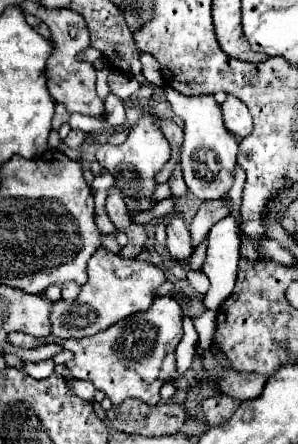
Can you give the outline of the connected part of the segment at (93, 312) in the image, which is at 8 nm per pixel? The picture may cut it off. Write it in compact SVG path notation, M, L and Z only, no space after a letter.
M100 248L88 262L88 282L80 288L74 302L58 300L52 308L52 334L58 338L84 338L106 330L110 324L128 318L140 310L148 310L154 304L158 286L166 282L164 270L152 262L140 258L122 258L120 254Z

